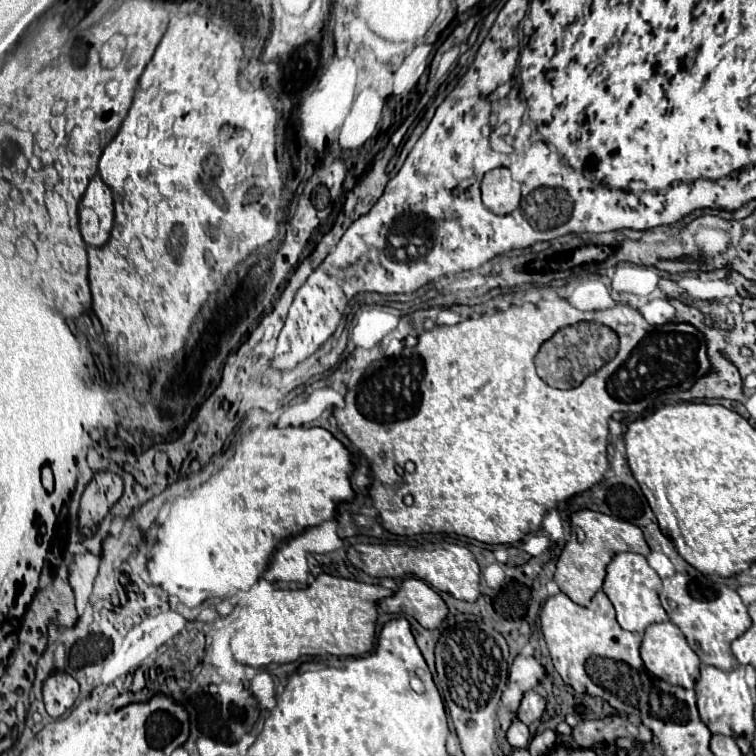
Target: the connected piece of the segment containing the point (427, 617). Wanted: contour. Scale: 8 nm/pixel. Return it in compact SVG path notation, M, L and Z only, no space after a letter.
M411 577L405 579L399 589L383 599L383 607L389 613L407 613L415 617L425 629L435 629L447 615L447 607L443 599L421 579Z

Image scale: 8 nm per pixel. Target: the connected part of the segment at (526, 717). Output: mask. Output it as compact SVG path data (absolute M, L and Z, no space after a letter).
M529 691L529 693L525 693L525 697L521 701L517 717L525 725L531 725L533 721L539 721L543 717L545 709L547 709L547 699L535 691Z

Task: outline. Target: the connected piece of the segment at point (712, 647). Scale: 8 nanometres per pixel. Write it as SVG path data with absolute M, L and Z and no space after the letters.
M675 573L673 577L663 579L659 599L669 619L681 629L689 647L705 665L713 665L721 671L733 671L739 665L731 653L731 641L751 627L751 617L735 589L713 583L707 577L693 579L685 573Z

